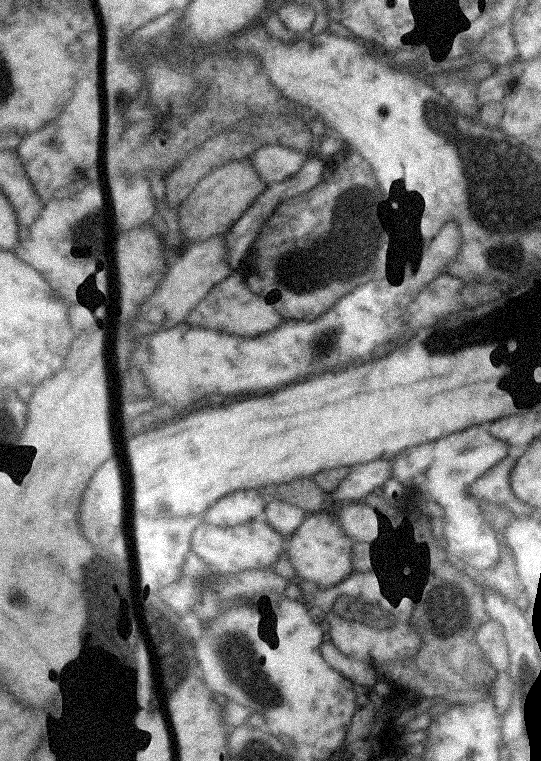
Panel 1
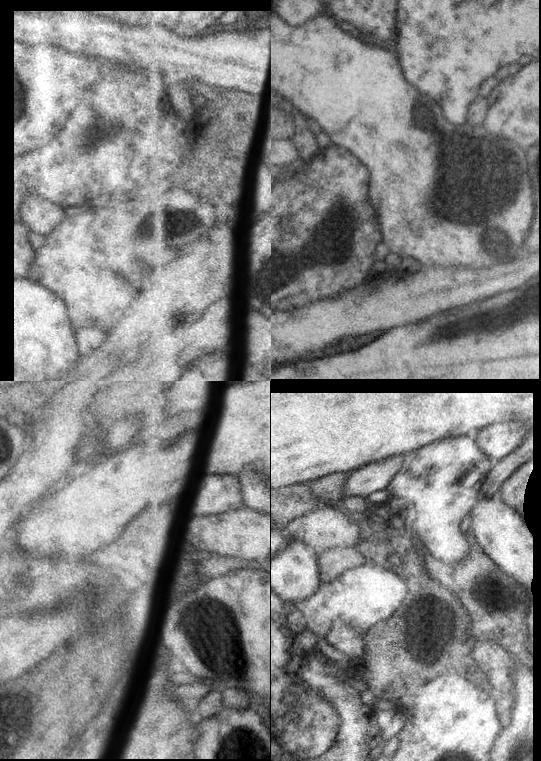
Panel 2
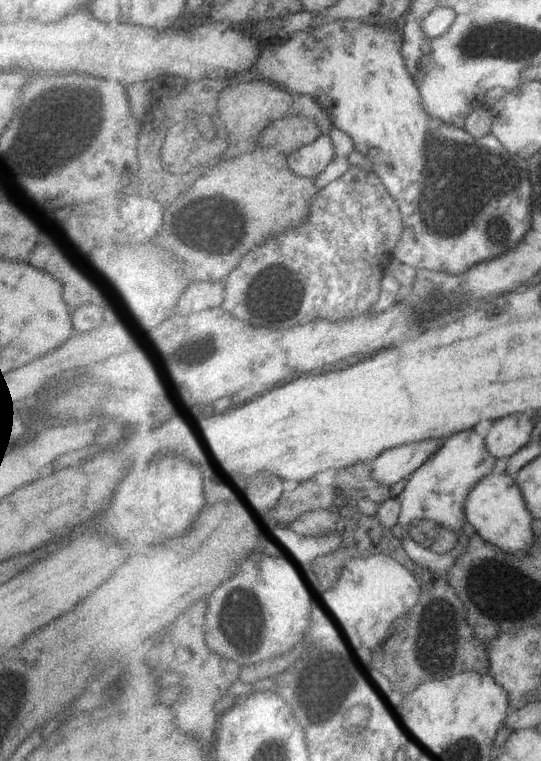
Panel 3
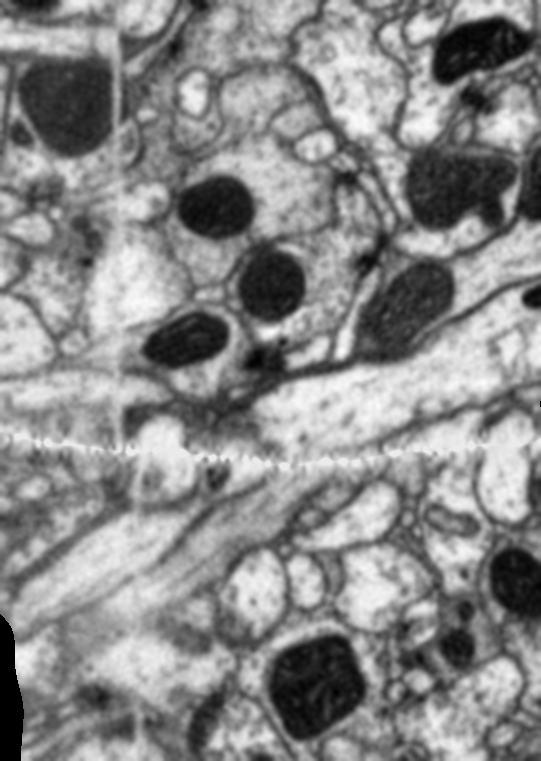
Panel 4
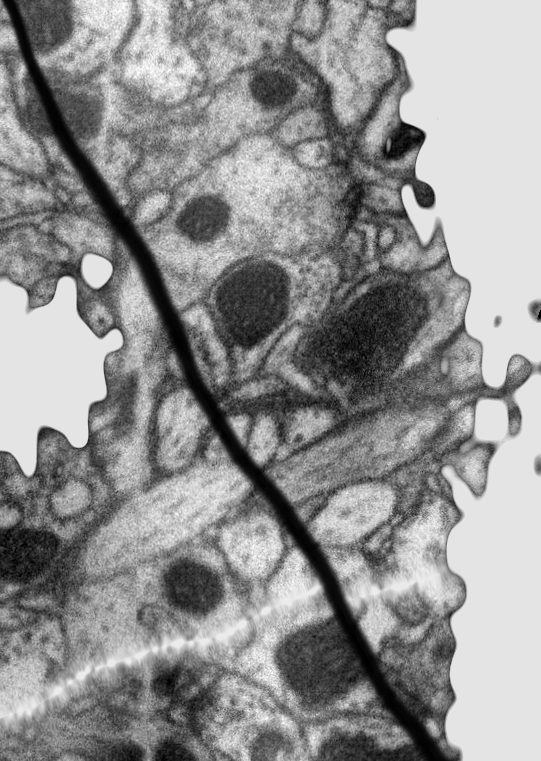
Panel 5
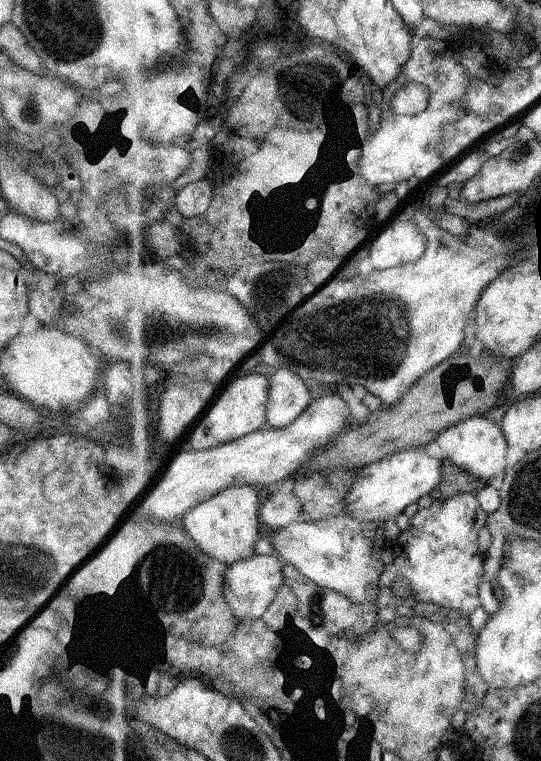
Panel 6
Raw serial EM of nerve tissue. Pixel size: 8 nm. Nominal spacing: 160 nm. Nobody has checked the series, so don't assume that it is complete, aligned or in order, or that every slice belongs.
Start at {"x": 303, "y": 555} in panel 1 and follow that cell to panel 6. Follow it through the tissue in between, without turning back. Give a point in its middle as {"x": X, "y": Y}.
{"x": 252, "y": 585}

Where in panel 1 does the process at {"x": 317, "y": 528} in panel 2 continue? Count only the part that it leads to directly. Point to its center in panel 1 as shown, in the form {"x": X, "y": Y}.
{"x": 364, "y": 523}

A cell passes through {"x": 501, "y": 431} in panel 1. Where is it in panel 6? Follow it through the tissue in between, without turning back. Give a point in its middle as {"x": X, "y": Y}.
{"x": 536, "y": 423}

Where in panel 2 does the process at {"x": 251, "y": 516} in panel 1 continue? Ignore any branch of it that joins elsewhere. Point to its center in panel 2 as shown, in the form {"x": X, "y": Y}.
{"x": 207, "y": 496}

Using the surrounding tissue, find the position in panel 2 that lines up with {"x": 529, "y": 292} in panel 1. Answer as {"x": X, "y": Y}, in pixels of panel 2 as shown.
{"x": 524, "y": 287}

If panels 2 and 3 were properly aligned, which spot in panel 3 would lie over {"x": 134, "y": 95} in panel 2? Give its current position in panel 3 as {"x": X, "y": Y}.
{"x": 91, "y": 96}

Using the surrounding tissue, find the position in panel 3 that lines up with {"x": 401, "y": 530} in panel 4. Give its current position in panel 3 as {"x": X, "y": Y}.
{"x": 382, "y": 537}

